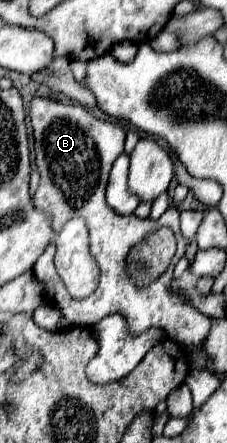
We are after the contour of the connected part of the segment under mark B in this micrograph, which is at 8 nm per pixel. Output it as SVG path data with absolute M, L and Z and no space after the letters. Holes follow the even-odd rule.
M39 96L31 100L29 118L35 136L35 154L37 154L35 162L41 174L41 182L33 200L35 208L51 216L53 232L59 232L63 224L73 216L83 216L87 226L91 228L91 254L95 254L101 268L101 280L97 290L83 300L71 298L53 266L55 244L51 242L33 268L35 276L47 284L47 300L57 308L61 308L63 316L73 326L91 328L95 322L99 322L109 314L121 314L127 318L129 330L133 334L141 334L153 326L165 330L167 336L171 336L187 350L201 344L209 336L211 318L199 314L197 310L191 310L187 302L179 298L171 298L171 294L167 294L167 282L171 282L173 278L173 268L179 262L179 258L185 256L185 248L187 248L187 242L179 230L179 210L175 206L169 206L167 212L157 222L153 222L147 218L141 220L133 214L125 218L115 210L111 210L105 200L109 170L117 160L117 156L123 154L123 144L125 144L123 128L119 124L95 118L81 104L61 104L57 100L39 98ZM161 226L169 226L175 232L177 252L169 268L155 282L151 282L145 288L139 288L127 274L127 264L125 264L127 254L131 252L133 244L143 242L151 232L155 232Z

